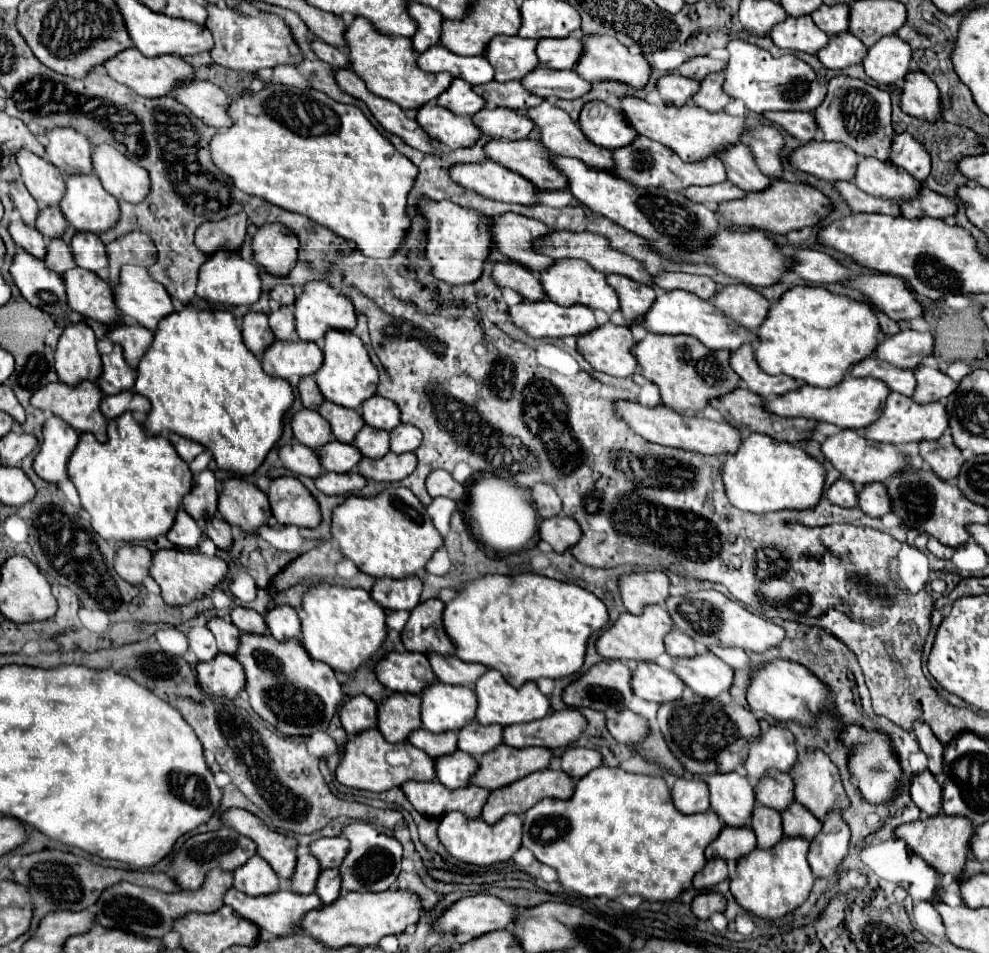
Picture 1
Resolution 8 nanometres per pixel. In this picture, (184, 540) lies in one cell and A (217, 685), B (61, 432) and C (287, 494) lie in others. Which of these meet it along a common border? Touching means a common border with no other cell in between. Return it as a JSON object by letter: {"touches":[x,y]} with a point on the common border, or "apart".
{"A":"apart","B":"apart","C":"apart"}

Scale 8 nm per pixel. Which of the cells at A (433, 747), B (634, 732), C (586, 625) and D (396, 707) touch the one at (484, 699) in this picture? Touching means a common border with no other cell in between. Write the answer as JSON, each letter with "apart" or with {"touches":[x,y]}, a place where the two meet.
{"A":"apart","B":"apart","C":{"touches":[507,681]},"D":"apart"}

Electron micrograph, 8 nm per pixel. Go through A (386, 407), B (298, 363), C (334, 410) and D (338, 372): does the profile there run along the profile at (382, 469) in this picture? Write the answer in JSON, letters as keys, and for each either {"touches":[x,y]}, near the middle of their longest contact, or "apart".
{"A":"apart","B":"apart","C":"apart","D":"apart"}

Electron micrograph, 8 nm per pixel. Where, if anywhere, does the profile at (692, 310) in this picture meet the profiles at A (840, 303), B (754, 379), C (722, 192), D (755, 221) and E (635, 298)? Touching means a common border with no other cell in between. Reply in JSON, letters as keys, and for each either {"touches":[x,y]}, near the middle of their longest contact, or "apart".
{"A":{"touches":[757,337]},"B":{"touches":[742,345]},"C":"apart","D":"apart","E":{"touches":[650,307]}}

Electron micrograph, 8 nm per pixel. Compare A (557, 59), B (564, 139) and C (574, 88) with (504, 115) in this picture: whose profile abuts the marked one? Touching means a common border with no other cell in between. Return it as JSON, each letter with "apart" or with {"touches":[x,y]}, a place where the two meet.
{"A":"apart","B":{"touches":[530,118]},"C":"apart"}

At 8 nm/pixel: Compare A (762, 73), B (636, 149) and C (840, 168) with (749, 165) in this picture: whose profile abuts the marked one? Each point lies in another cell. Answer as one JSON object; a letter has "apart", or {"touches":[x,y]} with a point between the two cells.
{"A":"apart","B":{"touches":[724,166]},"C":"apart"}

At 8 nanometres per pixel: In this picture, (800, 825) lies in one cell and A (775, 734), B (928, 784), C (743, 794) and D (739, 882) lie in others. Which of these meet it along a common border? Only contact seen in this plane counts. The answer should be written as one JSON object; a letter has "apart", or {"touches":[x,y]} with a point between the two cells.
{"A":"apart","B":"apart","C":"apart","D":{"touches":[796,835]}}

